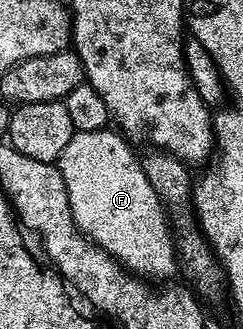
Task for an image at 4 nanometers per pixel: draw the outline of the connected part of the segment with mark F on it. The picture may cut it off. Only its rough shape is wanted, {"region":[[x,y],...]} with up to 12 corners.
{"region":[[75,132],[58,166],[76,228],[148,281],[178,271],[128,151]]}

